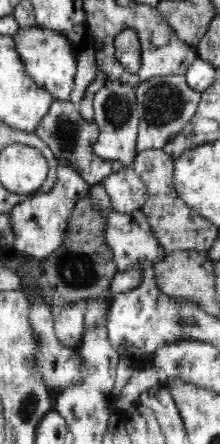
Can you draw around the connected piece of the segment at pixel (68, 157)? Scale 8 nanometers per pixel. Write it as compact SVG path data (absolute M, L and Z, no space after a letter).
M53 100L48 113L41 118L35 133L52 150L58 162L74 166L87 184L97 185L113 172L117 172L121 166L117 162L103 160L94 153L93 145L98 140L99 128L94 121L84 120L79 110L80 102L73 104L70 100Z

